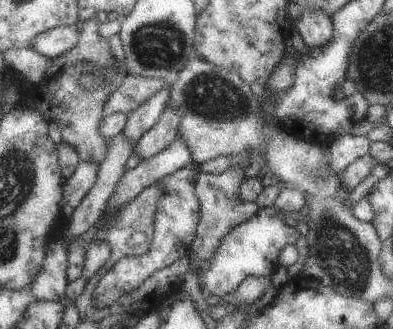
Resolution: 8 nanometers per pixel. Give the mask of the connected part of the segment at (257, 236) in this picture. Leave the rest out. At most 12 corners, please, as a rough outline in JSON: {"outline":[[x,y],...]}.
{"outline":[[261,207],[197,269],[203,298],[271,277],[300,235]]}

